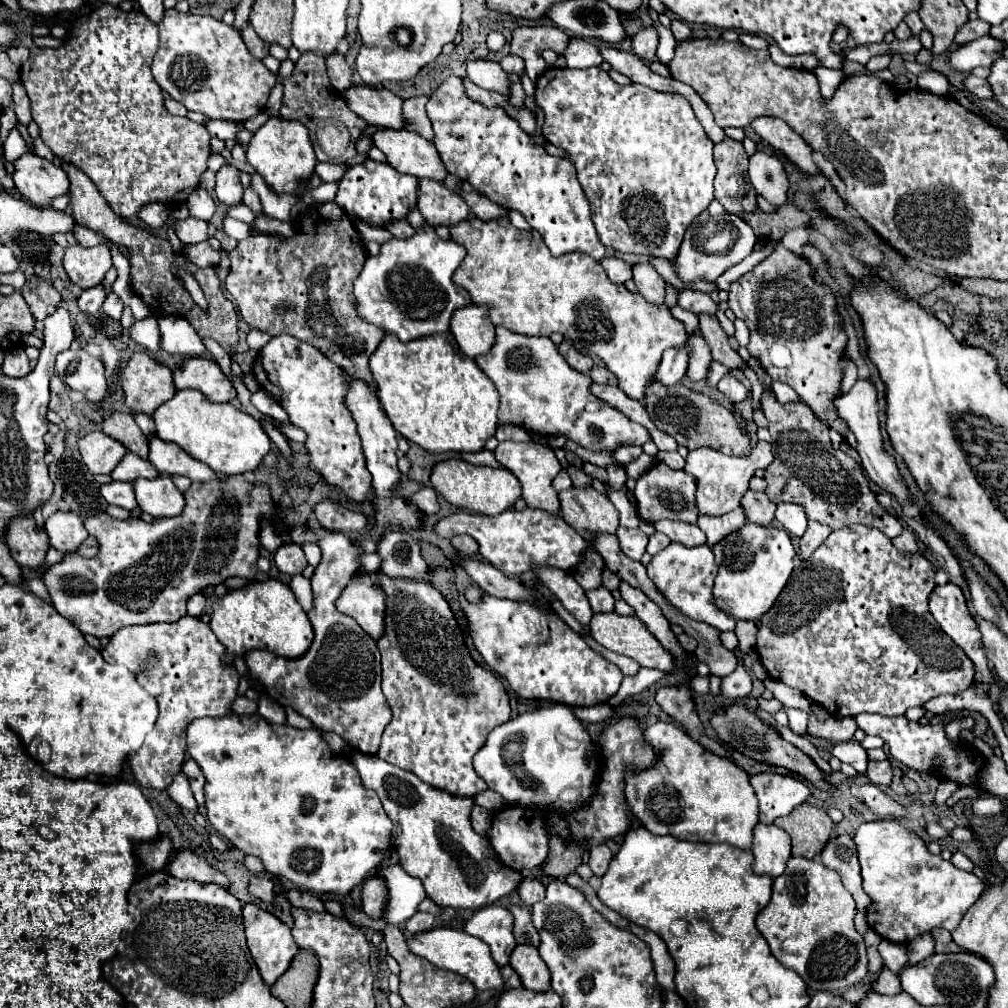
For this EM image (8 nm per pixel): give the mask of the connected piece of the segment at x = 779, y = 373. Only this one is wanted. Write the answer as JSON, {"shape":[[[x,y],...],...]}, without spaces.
{"shape":[[[778,245],[754,271],[730,285],[728,305],[738,319],[746,321],[750,329],[750,355],[760,361],[764,371],[774,381],[788,383],[822,423],[848,437],[850,429],[834,409],[834,399],[842,395],[840,383],[844,371],[840,361],[844,359],[848,337],[836,311],[836,297],[830,287],[814,279],[810,263]]]}

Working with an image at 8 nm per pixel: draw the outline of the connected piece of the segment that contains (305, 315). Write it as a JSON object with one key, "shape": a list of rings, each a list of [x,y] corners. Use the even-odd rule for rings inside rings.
{"shape":[[[320,203],[320,207],[312,205],[304,215],[298,217],[294,227],[296,227],[296,235],[288,239],[250,233],[250,237],[238,241],[236,249],[228,253],[232,265],[224,287],[232,295],[232,301],[236,303],[240,315],[250,327],[256,327],[272,337],[288,333],[300,341],[318,347],[330,361],[340,365],[346,371],[346,375],[368,381],[370,387],[376,391],[378,387],[368,369],[368,359],[380,345],[386,331],[358,317],[358,311],[354,309],[356,301],[352,289],[354,279],[360,275],[366,263],[364,241],[356,231],[354,223],[350,221],[350,217],[346,215],[346,211],[340,209],[336,203]]]}

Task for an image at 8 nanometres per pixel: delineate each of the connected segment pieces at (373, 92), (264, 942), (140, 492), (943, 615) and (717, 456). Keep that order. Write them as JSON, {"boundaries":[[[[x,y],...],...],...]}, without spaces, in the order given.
{"boundaries":[[[[352,85],[342,93],[346,105],[372,127],[402,129],[402,99],[388,89]]],[[[244,905],[244,927],[246,927],[246,939],[248,939],[248,949],[252,953],[254,963],[260,969],[260,975],[266,985],[276,983],[276,979],[290,967],[294,955],[298,953],[298,947],[292,939],[290,927],[286,927],[278,917],[272,913],[260,909],[258,905]]],[[[166,475],[134,481],[134,493],[138,507],[152,517],[176,517],[184,509],[182,493]]],[[[946,583],[946,585],[938,585],[932,595],[930,595],[930,611],[934,615],[934,619],[938,621],[938,625],[942,627],[942,631],[952,637],[952,641],[964,649],[964,653],[970,657],[970,661],[974,663],[974,669],[976,669],[976,679],[980,683],[984,683],[986,687],[992,687],[994,685],[994,679],[990,675],[990,669],[986,665],[986,653],[982,649],[982,639],[980,639],[980,633],[978,633],[978,625],[974,621],[974,617],[970,615],[968,607],[966,607],[966,599],[964,599],[964,593],[958,585],[954,583]]],[[[758,441],[749,457],[728,457],[714,449],[694,449],[686,457],[684,471],[696,479],[696,503],[702,515],[724,515],[740,505],[740,497],[748,489],[748,481],[758,469],[766,469],[772,461],[770,443]]]]}

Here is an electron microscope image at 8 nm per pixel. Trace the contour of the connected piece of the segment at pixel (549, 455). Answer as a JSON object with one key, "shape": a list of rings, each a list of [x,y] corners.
{"shape":[[[502,441],[498,443],[498,447],[494,449],[496,459],[508,467],[518,481],[522,483],[522,497],[530,507],[538,507],[548,511],[550,515],[558,515],[560,513],[560,501],[558,501],[558,493],[552,487],[552,479],[560,473],[562,465],[556,459],[554,451],[550,445],[540,445],[540,443],[518,443],[518,441]]]}

